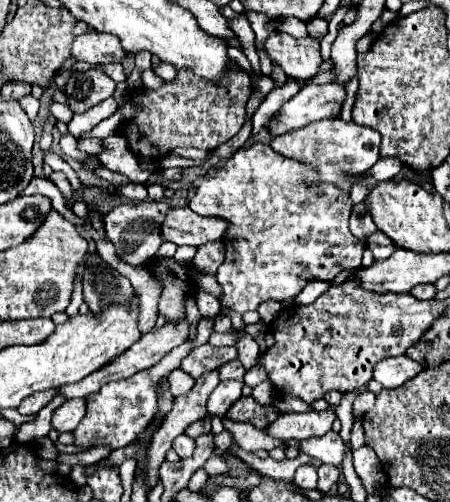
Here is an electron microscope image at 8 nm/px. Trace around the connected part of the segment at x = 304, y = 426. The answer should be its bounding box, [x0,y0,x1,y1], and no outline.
[266,410,336,442]

